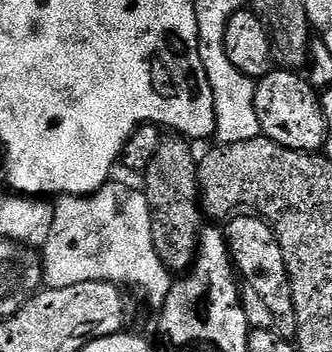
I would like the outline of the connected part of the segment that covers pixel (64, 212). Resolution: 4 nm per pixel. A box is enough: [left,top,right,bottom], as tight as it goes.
[41,184,175,310]

